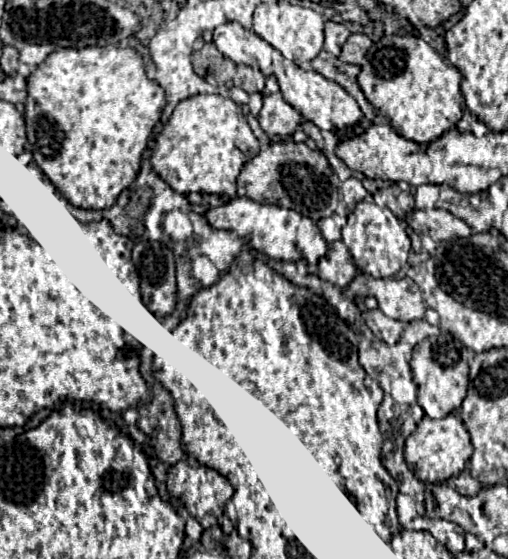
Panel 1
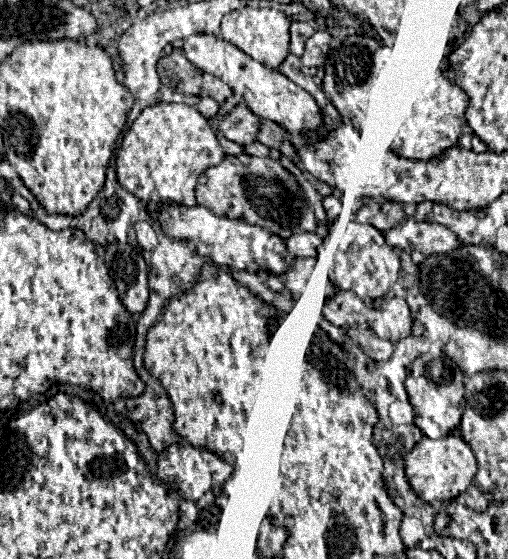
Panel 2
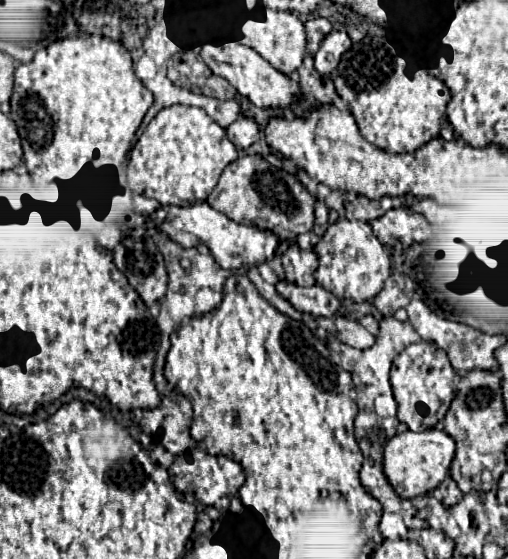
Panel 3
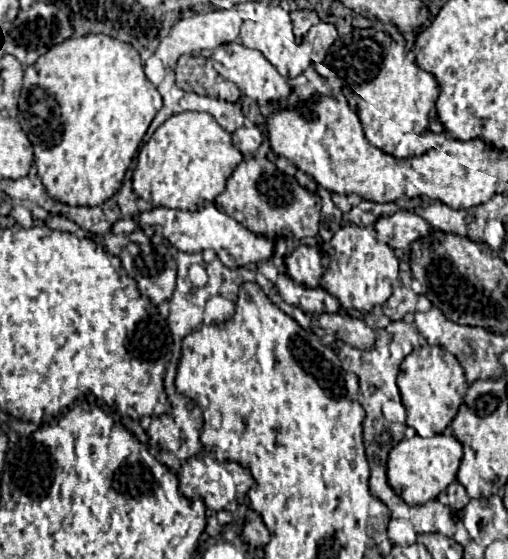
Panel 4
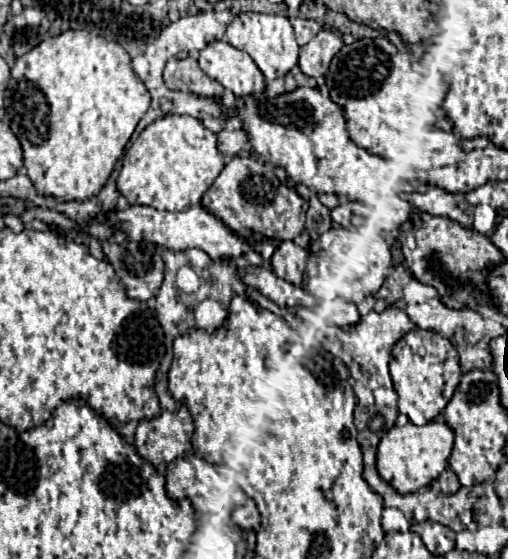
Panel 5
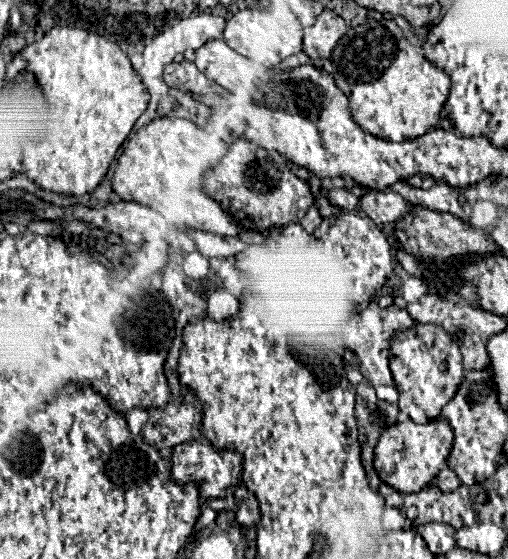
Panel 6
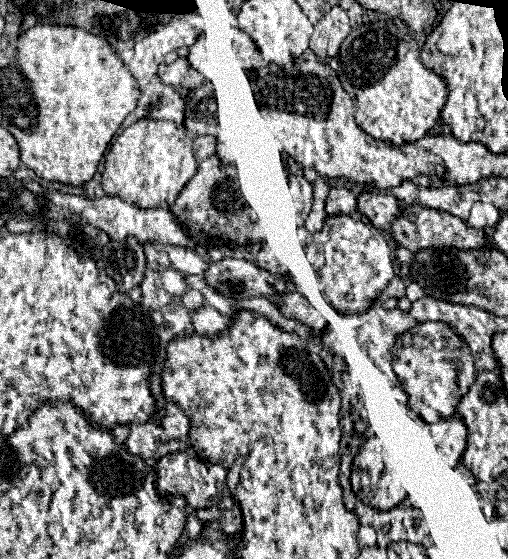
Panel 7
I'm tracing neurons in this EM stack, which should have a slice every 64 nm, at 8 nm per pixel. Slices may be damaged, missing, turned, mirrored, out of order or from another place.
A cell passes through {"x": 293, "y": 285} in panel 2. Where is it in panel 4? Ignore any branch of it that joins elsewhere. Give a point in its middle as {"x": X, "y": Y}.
{"x": 303, "y": 265}

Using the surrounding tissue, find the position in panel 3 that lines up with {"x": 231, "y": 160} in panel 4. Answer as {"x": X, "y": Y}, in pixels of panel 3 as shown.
{"x": 222, "y": 155}

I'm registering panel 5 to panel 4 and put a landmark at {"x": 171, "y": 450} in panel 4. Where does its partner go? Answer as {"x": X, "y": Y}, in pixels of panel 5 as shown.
{"x": 159, "y": 452}

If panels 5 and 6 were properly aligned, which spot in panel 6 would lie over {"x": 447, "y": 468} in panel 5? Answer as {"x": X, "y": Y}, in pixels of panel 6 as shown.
{"x": 449, "y": 467}

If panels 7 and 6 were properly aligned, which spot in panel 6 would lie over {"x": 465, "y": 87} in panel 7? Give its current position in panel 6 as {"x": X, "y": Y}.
{"x": 467, "y": 80}

